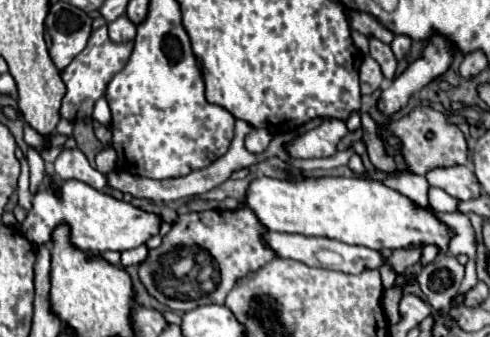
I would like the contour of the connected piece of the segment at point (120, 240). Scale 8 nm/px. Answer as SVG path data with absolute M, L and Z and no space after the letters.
M47 180L41 190L33 194L31 210L21 224L21 232L35 246L51 244L51 234L59 224L69 226L69 240L83 252L105 252L105 250L131 250L155 236L161 218L157 214L143 212L129 202L115 200L85 182L79 180Z

